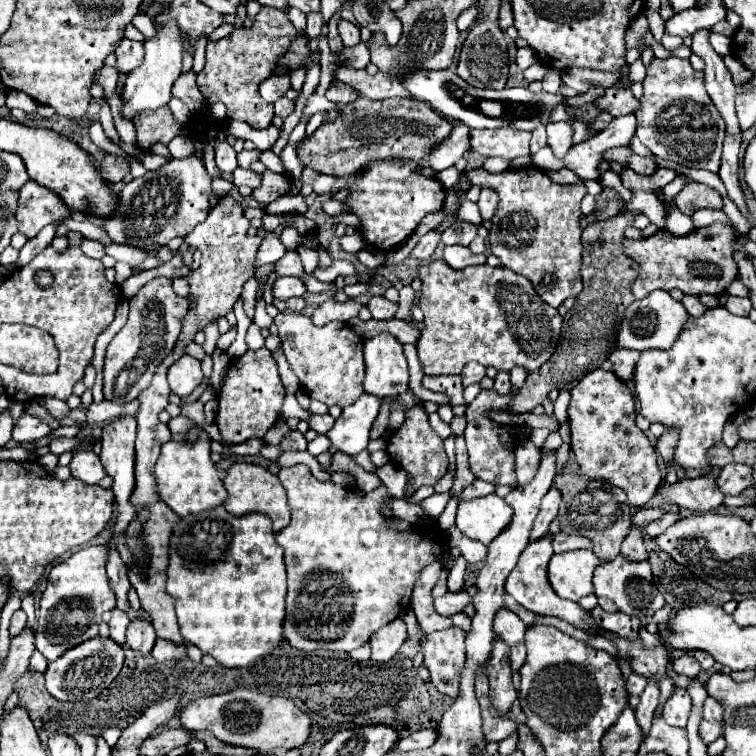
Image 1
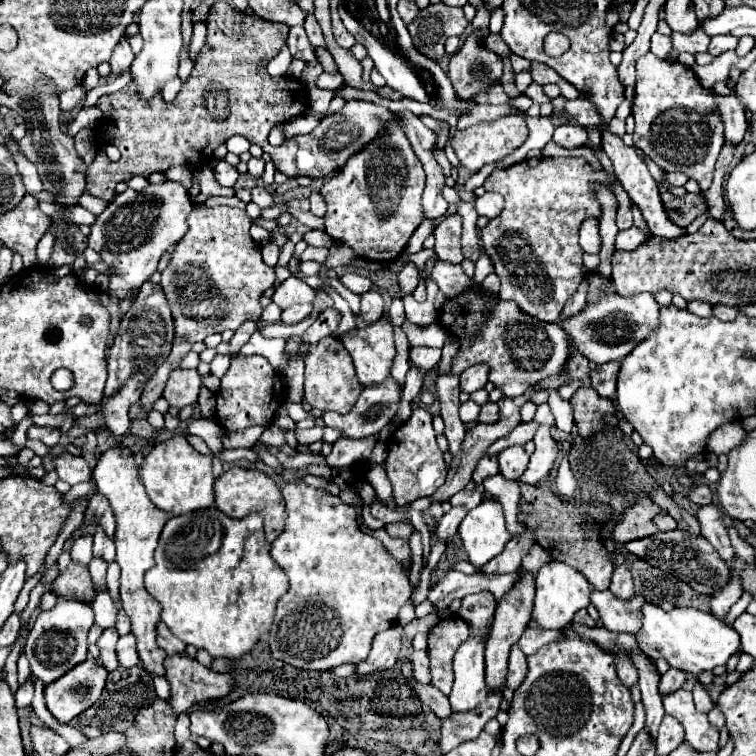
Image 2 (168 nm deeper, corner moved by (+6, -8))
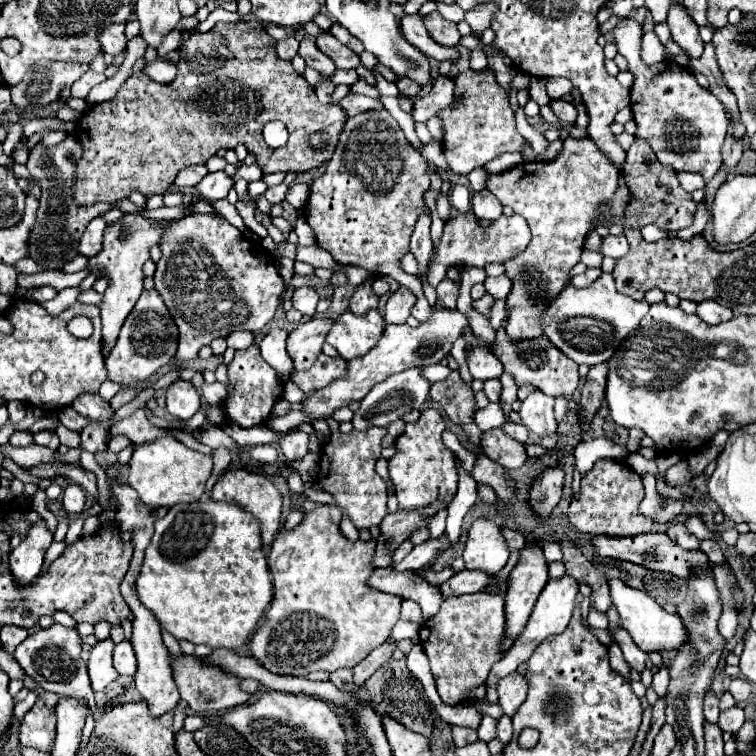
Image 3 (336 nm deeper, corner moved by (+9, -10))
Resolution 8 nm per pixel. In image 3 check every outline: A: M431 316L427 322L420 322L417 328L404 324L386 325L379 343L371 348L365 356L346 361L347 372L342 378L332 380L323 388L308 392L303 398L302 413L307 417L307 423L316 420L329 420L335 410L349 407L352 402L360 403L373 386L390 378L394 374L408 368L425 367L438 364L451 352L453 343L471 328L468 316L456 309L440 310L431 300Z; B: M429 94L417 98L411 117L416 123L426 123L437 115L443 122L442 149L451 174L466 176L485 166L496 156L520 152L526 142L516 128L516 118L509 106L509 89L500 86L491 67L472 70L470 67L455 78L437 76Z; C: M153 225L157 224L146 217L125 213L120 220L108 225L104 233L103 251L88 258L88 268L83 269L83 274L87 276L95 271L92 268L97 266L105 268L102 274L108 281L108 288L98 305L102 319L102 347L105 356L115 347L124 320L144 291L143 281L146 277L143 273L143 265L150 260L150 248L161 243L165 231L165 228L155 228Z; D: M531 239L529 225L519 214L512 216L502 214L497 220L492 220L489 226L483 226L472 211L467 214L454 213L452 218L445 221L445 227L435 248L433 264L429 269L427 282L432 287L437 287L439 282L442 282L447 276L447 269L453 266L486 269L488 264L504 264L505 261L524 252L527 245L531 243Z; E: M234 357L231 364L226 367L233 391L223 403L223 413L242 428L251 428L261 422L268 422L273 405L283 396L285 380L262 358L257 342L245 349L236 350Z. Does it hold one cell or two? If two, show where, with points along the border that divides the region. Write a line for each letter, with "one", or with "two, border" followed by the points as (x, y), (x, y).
A: one
B: two, border (453, 78), (452, 99), (448, 106), (437, 114)
C: one
D: one
E: one

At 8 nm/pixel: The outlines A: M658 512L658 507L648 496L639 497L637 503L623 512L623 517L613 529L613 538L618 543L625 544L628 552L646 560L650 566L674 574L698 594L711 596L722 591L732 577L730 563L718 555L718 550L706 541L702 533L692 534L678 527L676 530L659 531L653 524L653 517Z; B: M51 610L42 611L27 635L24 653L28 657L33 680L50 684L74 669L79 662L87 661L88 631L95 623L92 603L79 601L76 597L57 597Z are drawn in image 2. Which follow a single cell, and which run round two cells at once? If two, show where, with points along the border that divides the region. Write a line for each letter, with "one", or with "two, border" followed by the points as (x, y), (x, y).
A: two, border (659, 531), (646, 537), (630, 540), (625, 544)
B: one

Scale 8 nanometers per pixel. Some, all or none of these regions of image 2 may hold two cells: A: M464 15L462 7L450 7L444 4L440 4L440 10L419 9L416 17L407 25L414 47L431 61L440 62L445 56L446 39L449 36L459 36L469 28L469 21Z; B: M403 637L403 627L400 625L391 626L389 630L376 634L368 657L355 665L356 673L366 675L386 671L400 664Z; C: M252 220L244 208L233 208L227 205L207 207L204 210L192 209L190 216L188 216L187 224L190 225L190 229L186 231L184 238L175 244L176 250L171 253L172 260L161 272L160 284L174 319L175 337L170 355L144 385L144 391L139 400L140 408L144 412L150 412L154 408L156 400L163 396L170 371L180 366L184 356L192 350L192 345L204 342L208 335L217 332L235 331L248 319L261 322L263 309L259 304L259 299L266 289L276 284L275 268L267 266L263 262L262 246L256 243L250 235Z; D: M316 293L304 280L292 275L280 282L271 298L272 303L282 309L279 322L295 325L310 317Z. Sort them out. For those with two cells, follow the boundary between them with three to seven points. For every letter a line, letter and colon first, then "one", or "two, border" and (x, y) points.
A: one
B: one
C: one
D: two, border (310, 303), (292, 304), (282, 310)

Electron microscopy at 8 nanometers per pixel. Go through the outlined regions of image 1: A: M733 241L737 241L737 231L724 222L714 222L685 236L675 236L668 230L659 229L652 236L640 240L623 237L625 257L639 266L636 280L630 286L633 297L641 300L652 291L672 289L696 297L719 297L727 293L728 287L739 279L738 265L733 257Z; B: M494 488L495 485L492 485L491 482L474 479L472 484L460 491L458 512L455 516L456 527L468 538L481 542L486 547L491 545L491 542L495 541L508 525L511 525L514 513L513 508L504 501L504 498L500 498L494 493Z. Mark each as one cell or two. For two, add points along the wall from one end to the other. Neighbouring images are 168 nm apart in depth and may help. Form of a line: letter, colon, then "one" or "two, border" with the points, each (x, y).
A: one
B: two, border (493, 493), (487, 493), (481, 497), (459, 502)

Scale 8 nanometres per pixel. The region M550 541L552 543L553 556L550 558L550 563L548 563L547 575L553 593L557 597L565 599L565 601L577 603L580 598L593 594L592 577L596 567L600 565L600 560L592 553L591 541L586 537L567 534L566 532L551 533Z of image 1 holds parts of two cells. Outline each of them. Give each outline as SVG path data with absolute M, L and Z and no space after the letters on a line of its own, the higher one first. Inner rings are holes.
M558 532L550 534L553 553L561 554L570 550L591 549L591 541L586 537L576 534L567 534L566 532Z
M592 549L570 550L561 554L553 553L547 568L549 585L557 597L578 603L580 598L594 593L592 577L599 565L600 560L592 553Z

